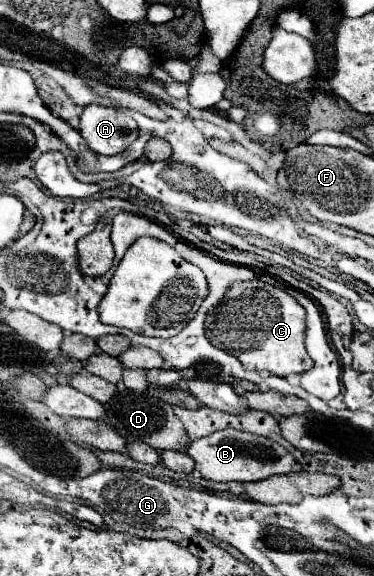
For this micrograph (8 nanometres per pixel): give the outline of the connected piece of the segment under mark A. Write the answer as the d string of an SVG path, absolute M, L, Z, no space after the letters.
M87 105L79 127L85 143L99 155L119 155L139 135L137 123L123 111L103 105Z

